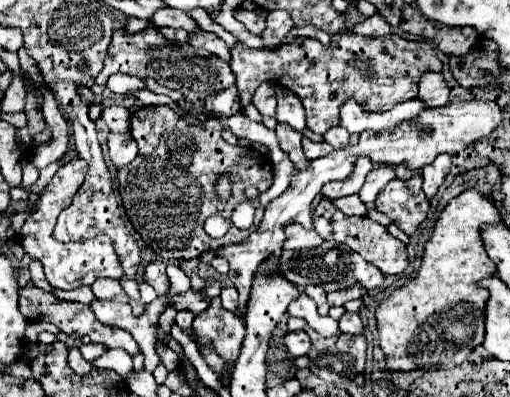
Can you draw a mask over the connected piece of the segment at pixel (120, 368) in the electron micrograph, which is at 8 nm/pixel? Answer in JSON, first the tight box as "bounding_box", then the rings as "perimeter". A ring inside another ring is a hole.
{"bounding_box":[93,349,133,377],"perimeter":[[[107,349],[101,357],[97,357],[93,361],[95,367],[107,367],[113,369],[117,375],[127,377],[129,371],[133,371],[133,363],[131,363],[131,355],[125,353],[125,349]]]}

